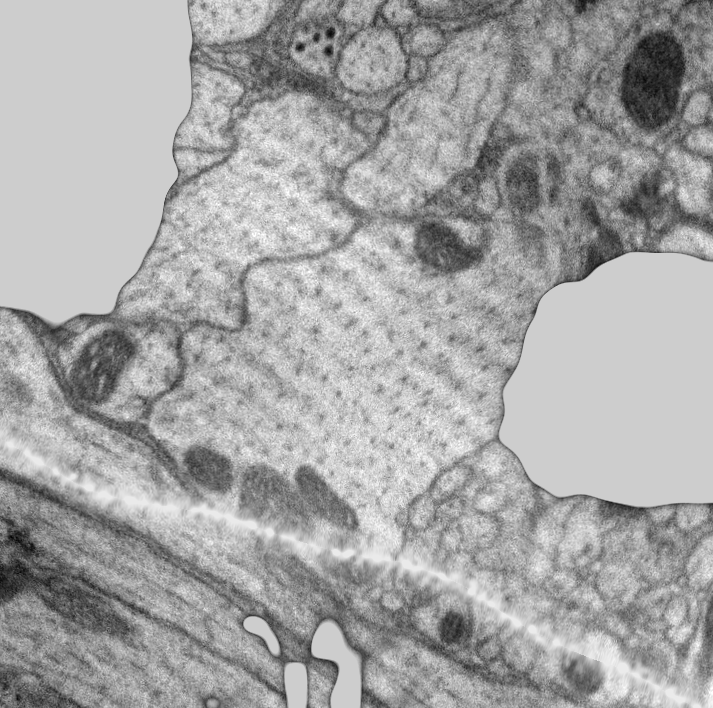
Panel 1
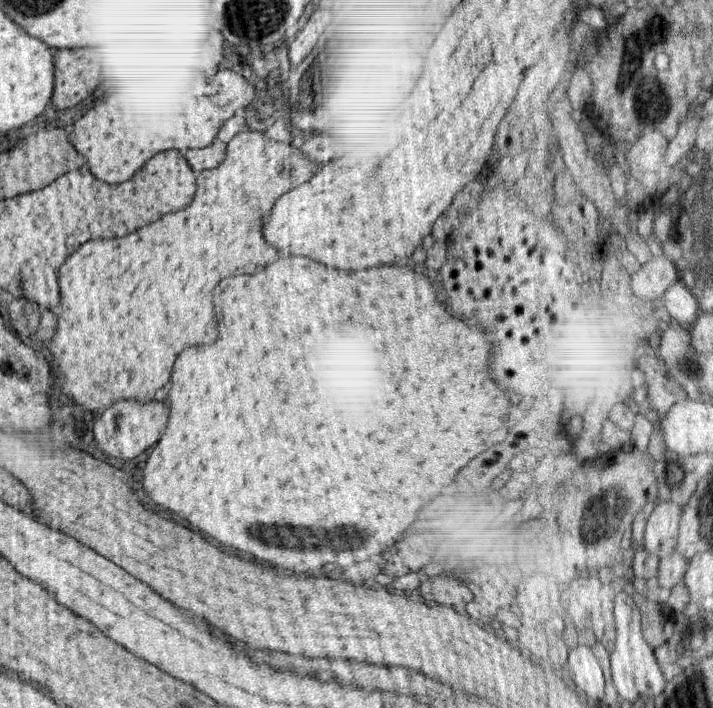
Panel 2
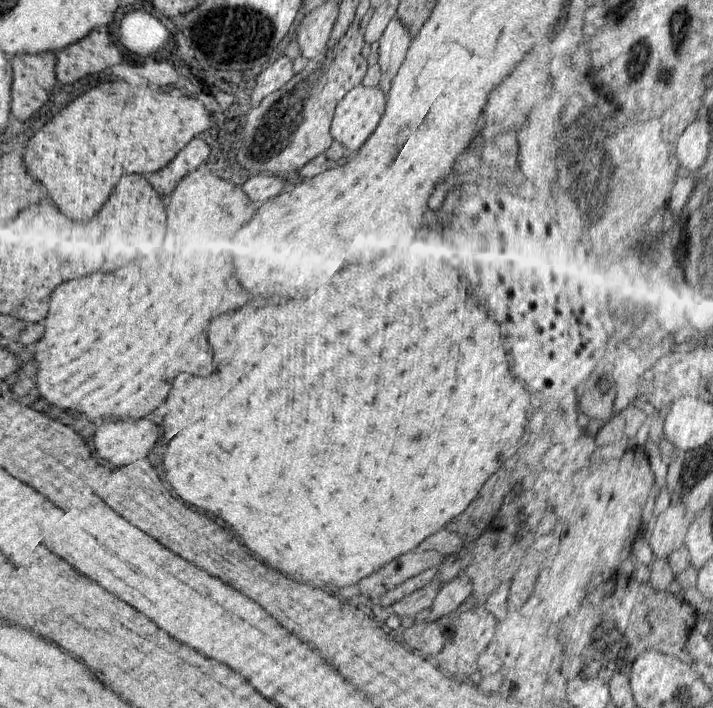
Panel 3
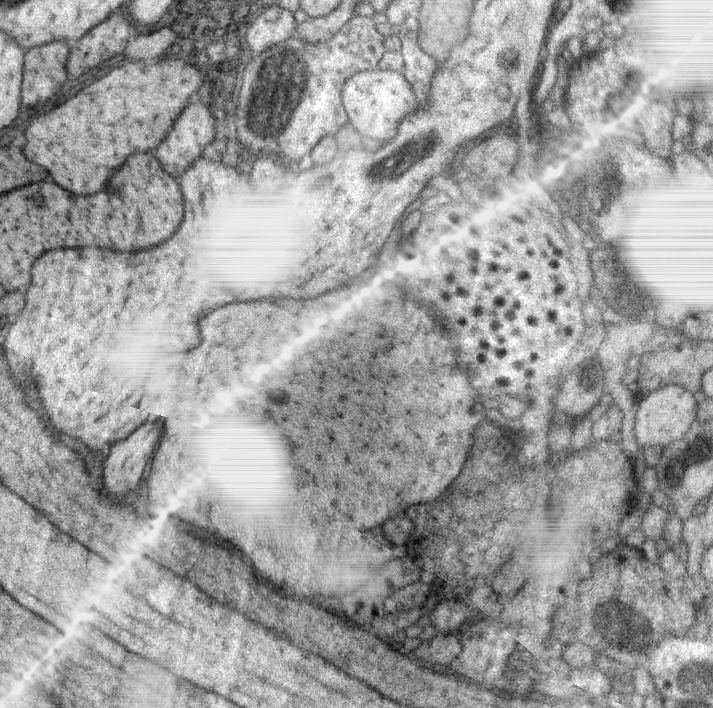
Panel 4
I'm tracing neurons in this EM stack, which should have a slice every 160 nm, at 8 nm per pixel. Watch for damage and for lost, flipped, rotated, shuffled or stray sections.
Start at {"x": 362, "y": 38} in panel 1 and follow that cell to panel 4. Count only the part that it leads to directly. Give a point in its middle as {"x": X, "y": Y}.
{"x": 374, "y": 102}

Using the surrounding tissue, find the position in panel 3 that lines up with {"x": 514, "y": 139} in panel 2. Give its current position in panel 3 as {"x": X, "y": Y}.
{"x": 505, "y": 114}

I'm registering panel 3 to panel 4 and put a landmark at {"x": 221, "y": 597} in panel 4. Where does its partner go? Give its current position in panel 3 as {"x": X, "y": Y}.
{"x": 216, "y": 570}

